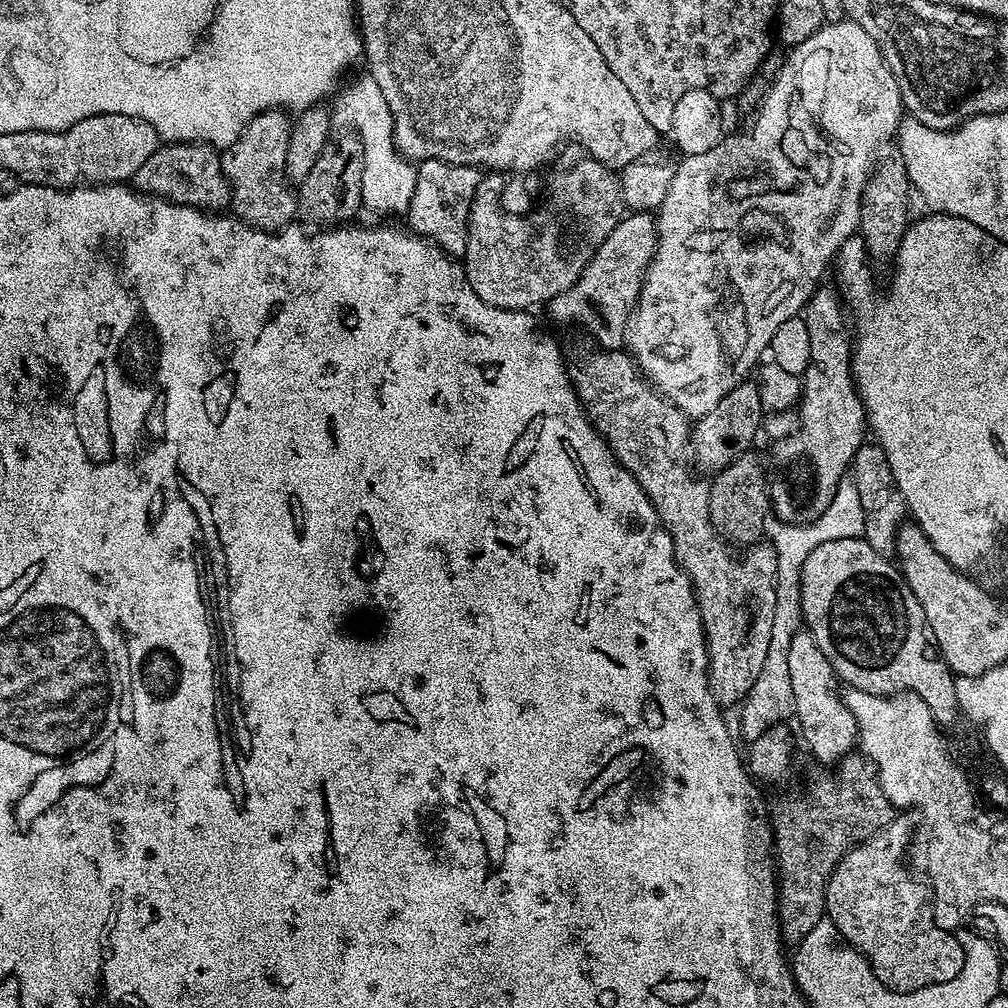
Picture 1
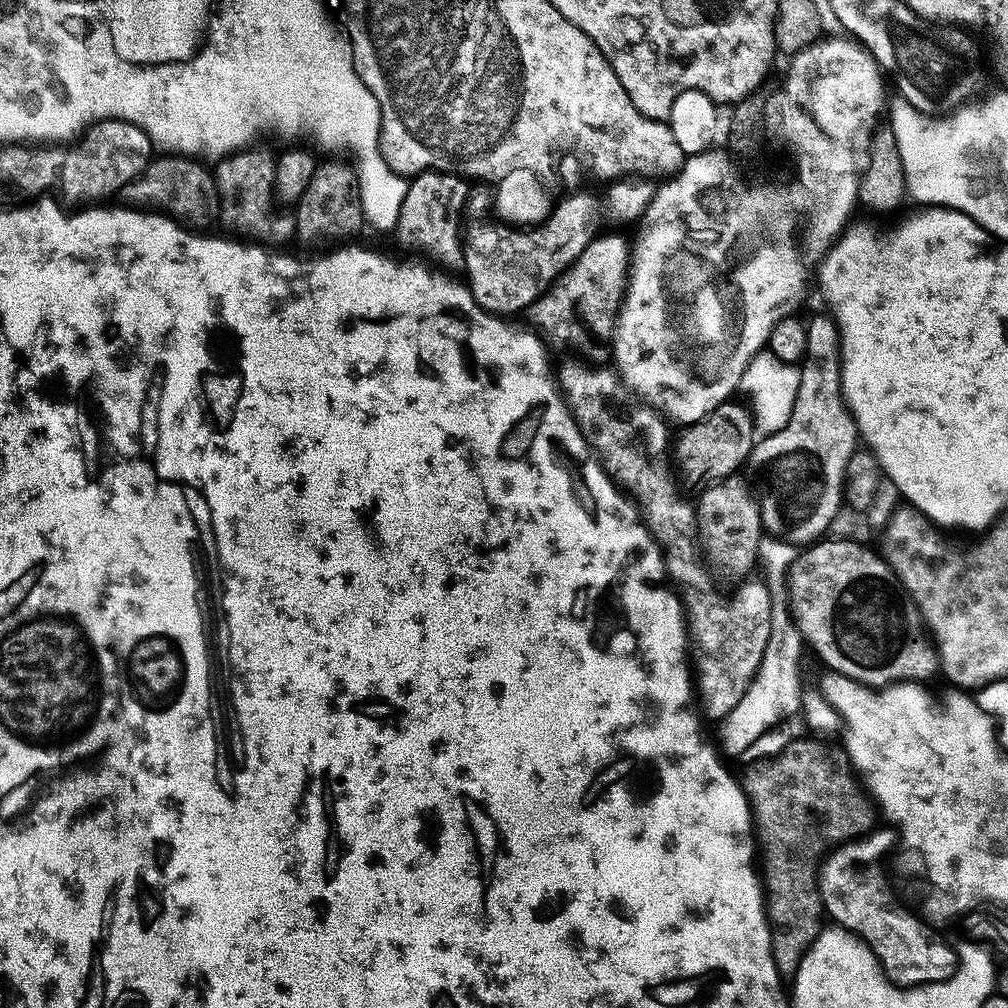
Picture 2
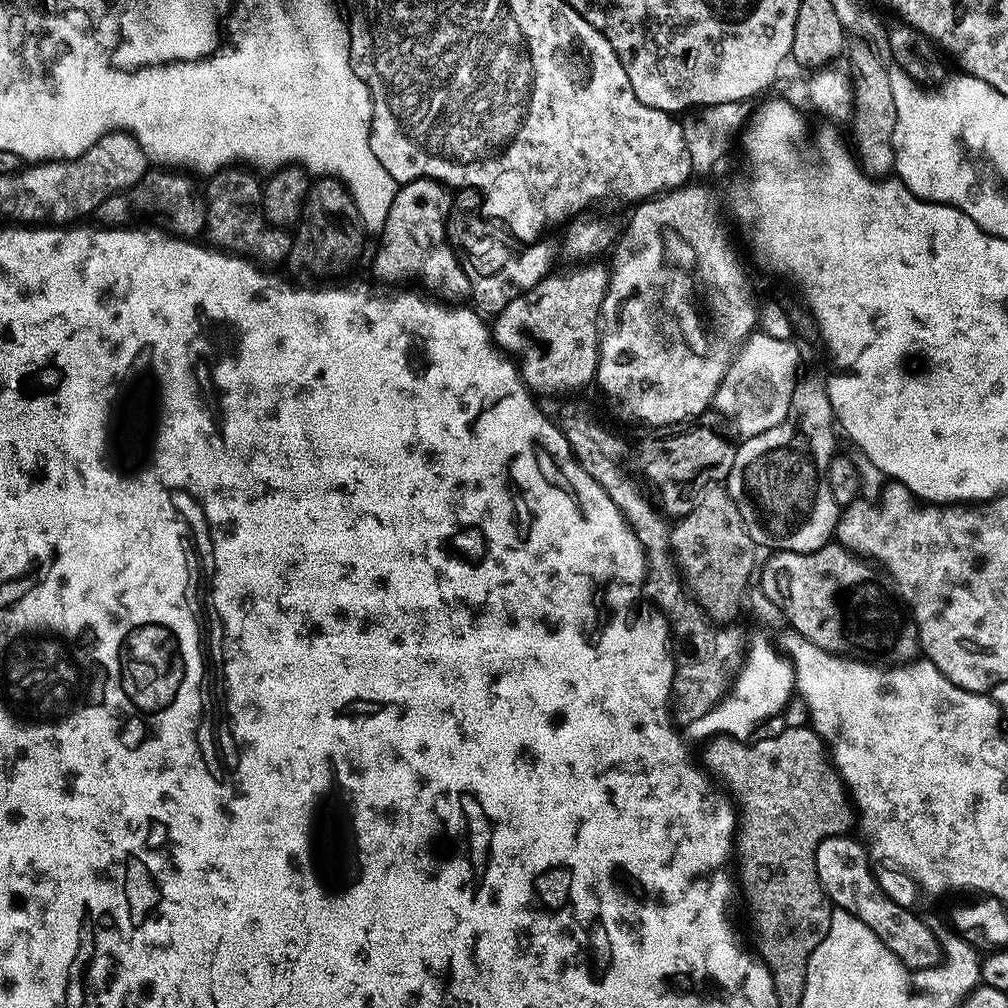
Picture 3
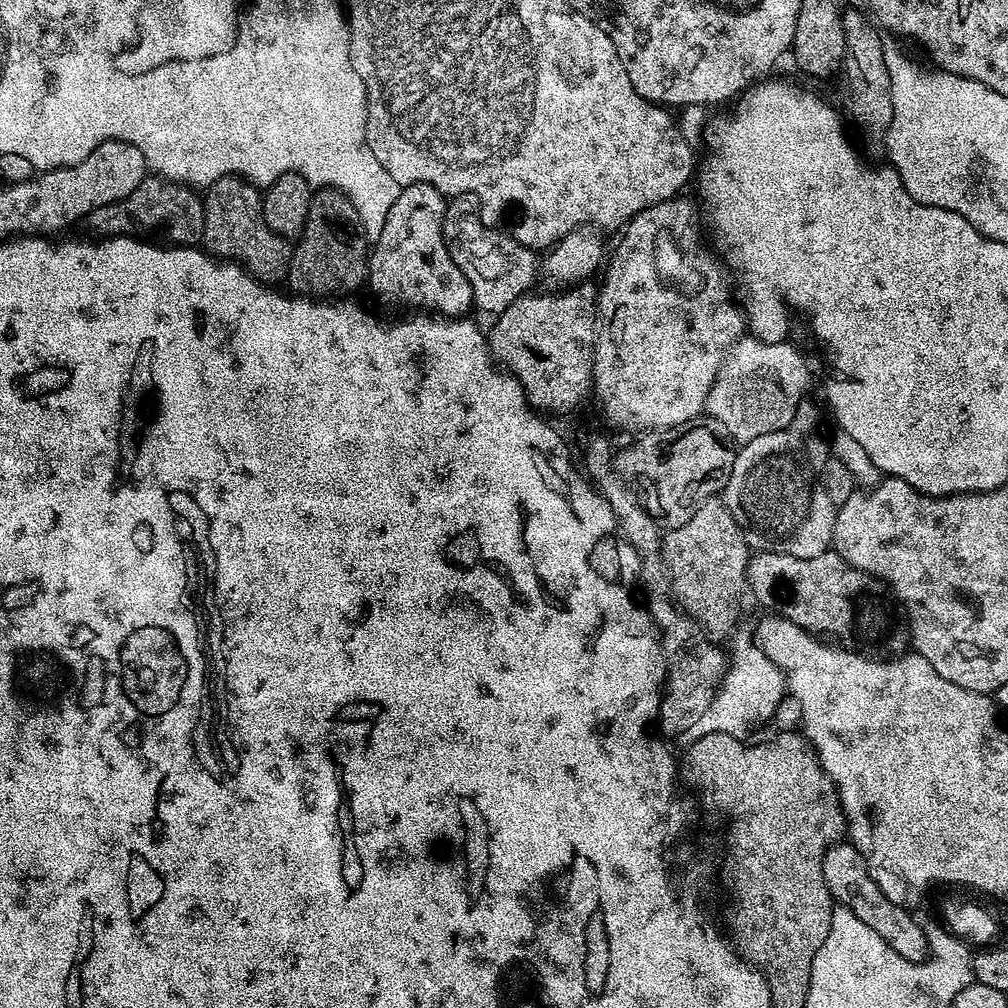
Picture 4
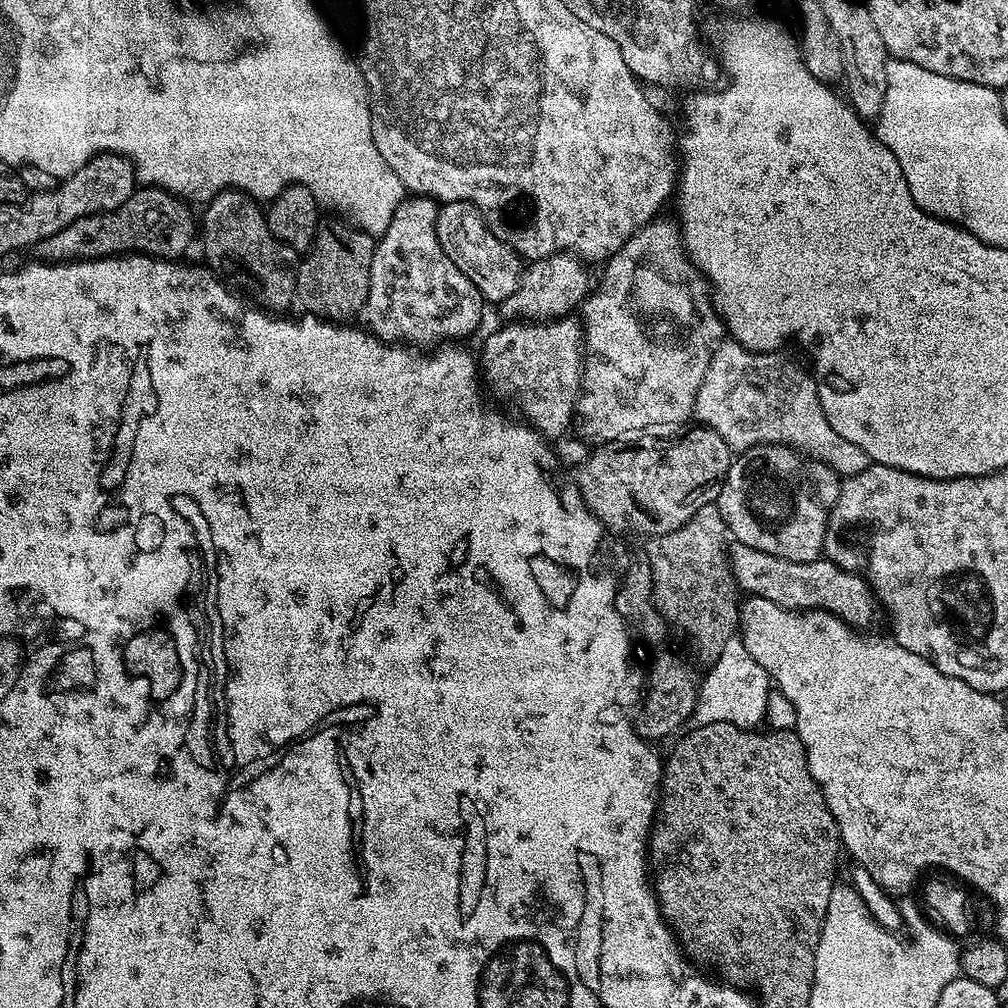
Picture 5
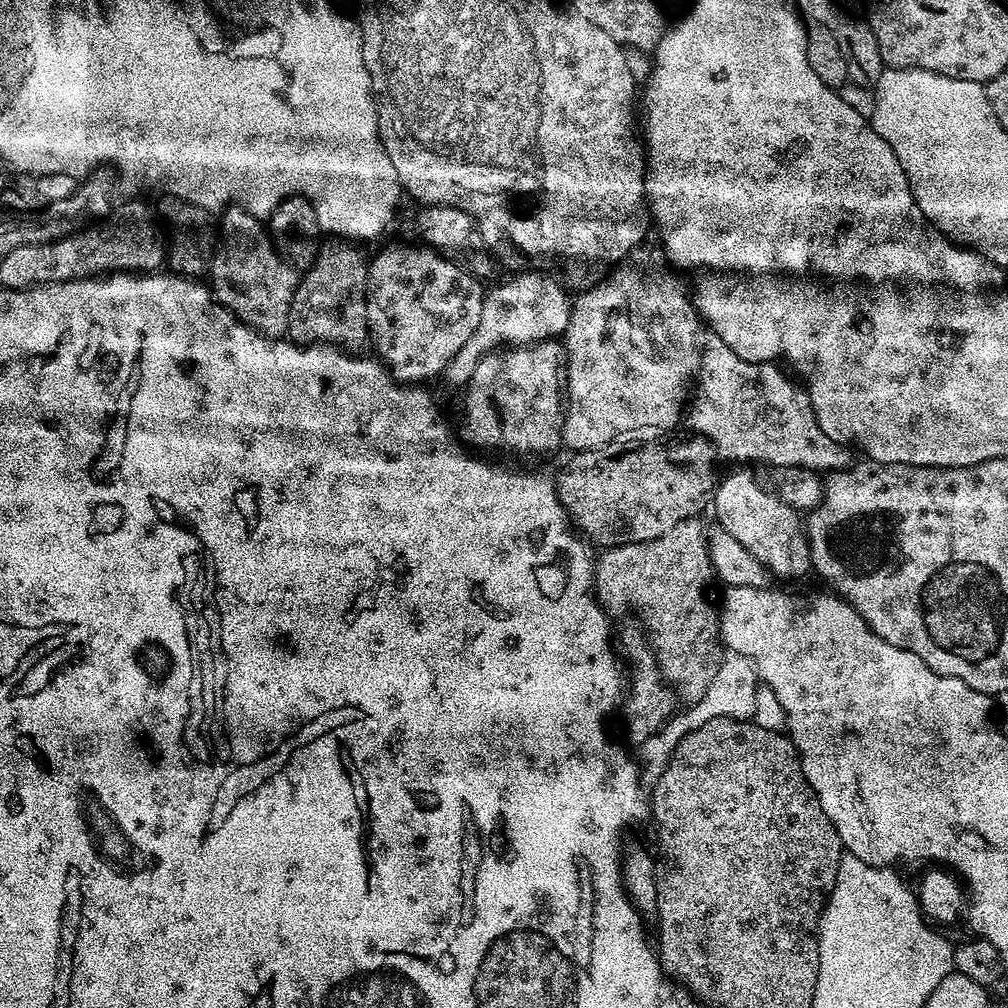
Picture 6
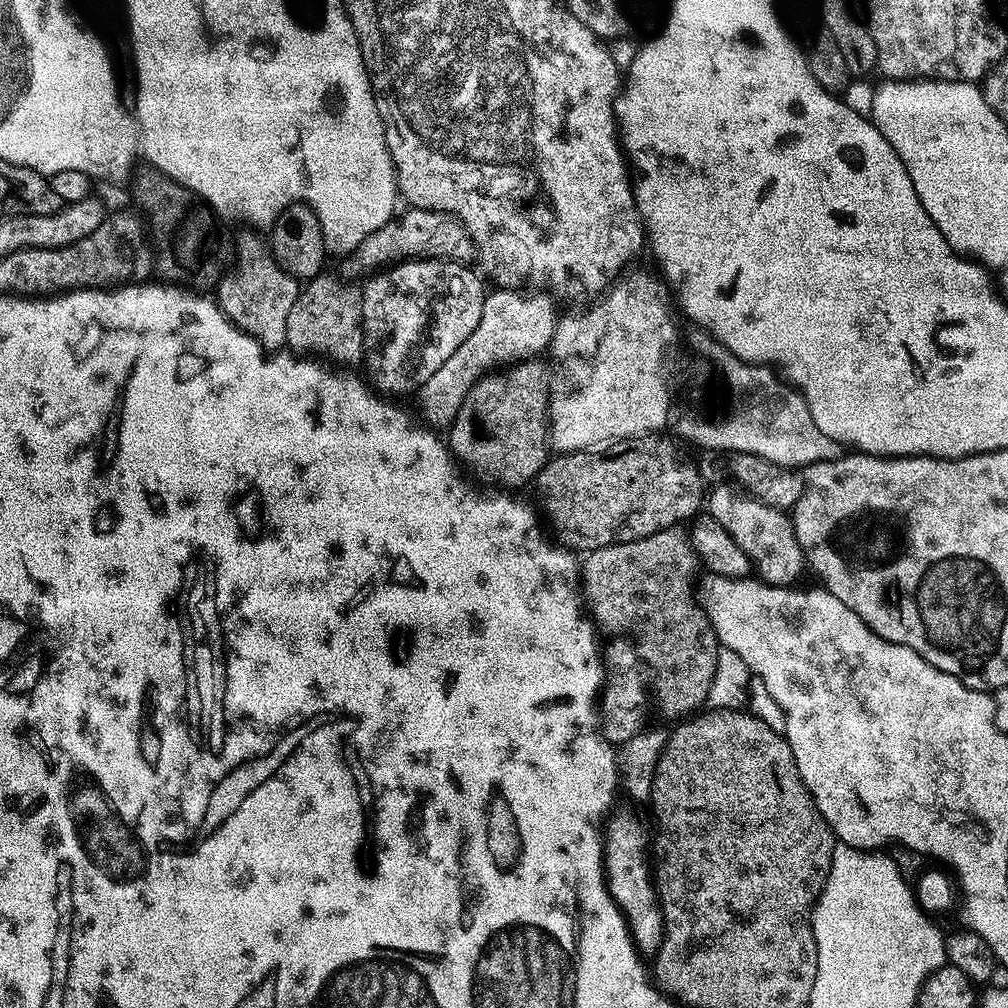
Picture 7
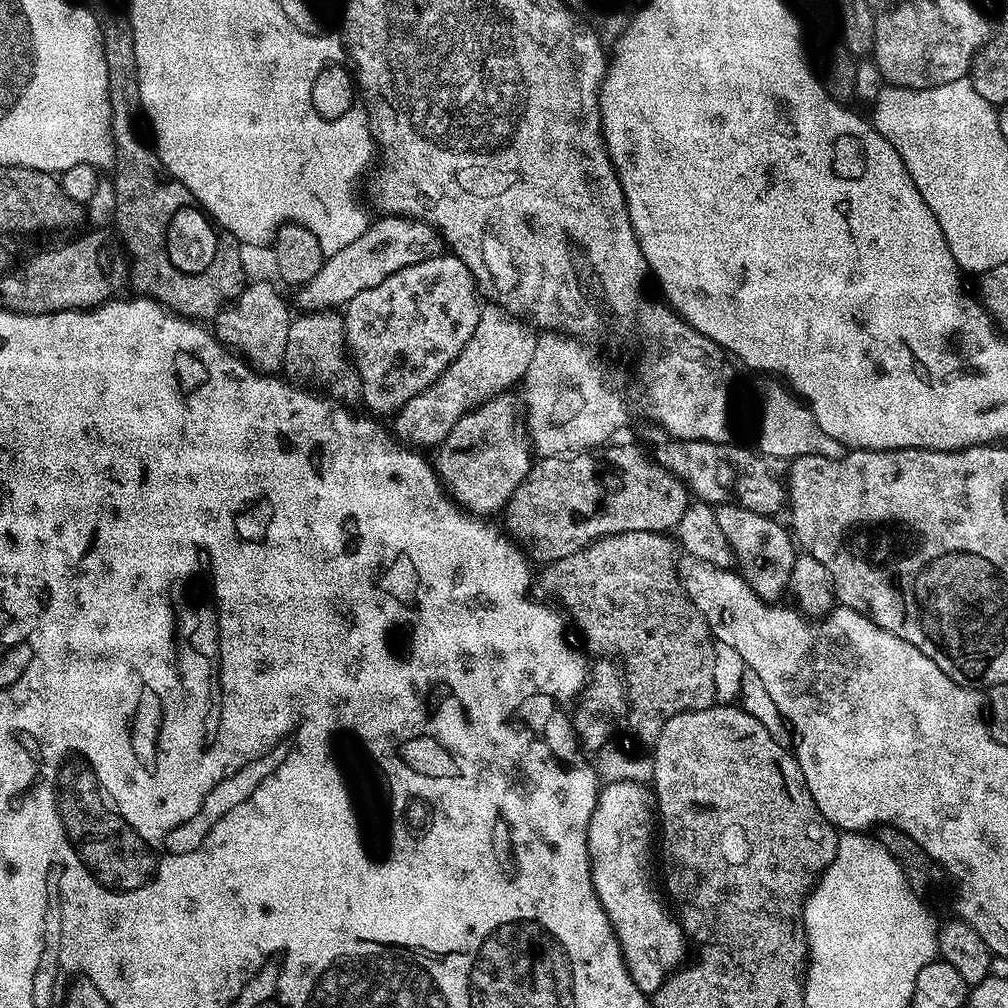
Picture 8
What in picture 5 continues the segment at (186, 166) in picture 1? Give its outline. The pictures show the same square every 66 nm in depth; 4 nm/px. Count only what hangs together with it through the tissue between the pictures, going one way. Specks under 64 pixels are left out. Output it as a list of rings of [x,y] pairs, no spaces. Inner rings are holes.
[[[151,186],[137,187],[122,206],[114,212],[99,212],[90,214],[86,218],[78,218],[78,222],[70,222],[66,230],[58,230],[58,234],[50,234],[42,242],[34,246],[35,259],[40,262],[71,262],[73,260],[101,260],[107,256],[121,254],[143,254],[155,256],[158,260],[176,260],[192,244],[192,239],[198,236],[198,220],[192,217],[192,212],[185,201],[175,197],[164,188]]]

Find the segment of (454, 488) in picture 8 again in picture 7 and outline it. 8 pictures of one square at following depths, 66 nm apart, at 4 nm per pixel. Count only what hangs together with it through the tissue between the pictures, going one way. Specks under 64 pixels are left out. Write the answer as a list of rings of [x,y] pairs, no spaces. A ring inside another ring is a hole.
[[[533,358],[484,376],[470,394],[466,394],[454,422],[447,429],[448,451],[457,465],[468,467],[484,484],[501,484],[504,490],[531,485],[550,459],[550,372],[540,362]]]

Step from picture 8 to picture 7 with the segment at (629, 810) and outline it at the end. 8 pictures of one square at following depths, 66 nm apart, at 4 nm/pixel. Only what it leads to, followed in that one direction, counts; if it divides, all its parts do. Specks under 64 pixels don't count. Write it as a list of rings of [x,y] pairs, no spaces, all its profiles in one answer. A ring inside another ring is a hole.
[[[615,812],[607,817],[606,827],[602,832],[604,879],[608,885],[608,893],[628,921],[633,944],[645,957],[652,958],[659,952],[660,944],[664,941],[664,916],[660,913],[660,901],[653,883],[654,876],[650,871],[650,860],[648,864],[650,832],[649,829],[648,832],[644,829],[643,822],[634,813]]]

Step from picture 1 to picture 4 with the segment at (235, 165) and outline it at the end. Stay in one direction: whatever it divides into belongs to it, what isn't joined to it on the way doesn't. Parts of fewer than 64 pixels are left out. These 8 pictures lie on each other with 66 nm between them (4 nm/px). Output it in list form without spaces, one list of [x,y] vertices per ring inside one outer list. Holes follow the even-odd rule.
[[[223,176],[218,178],[218,182],[208,185],[202,199],[206,214],[202,244],[208,255],[221,262],[235,264],[243,268],[262,284],[279,285],[279,280],[283,281],[287,277],[293,245],[285,237],[274,234],[274,230],[270,230],[270,226],[266,226],[261,189],[244,179],[243,176]]]

